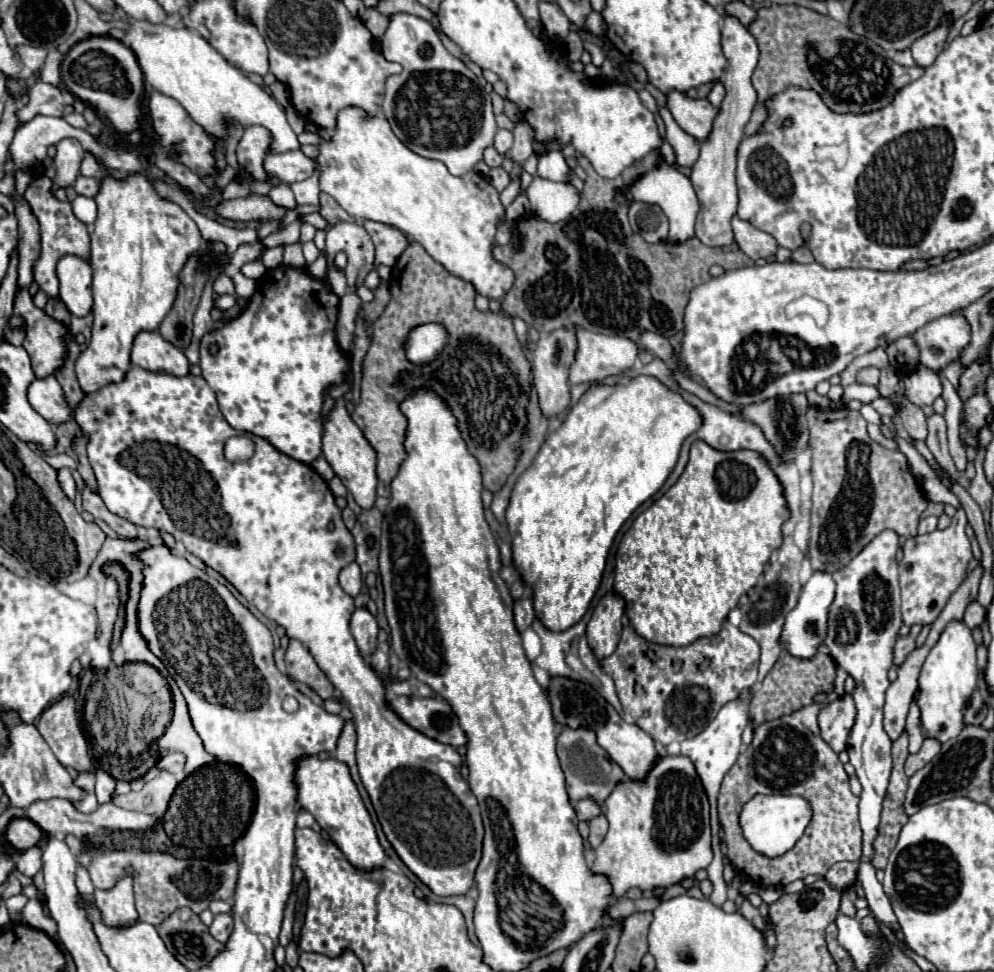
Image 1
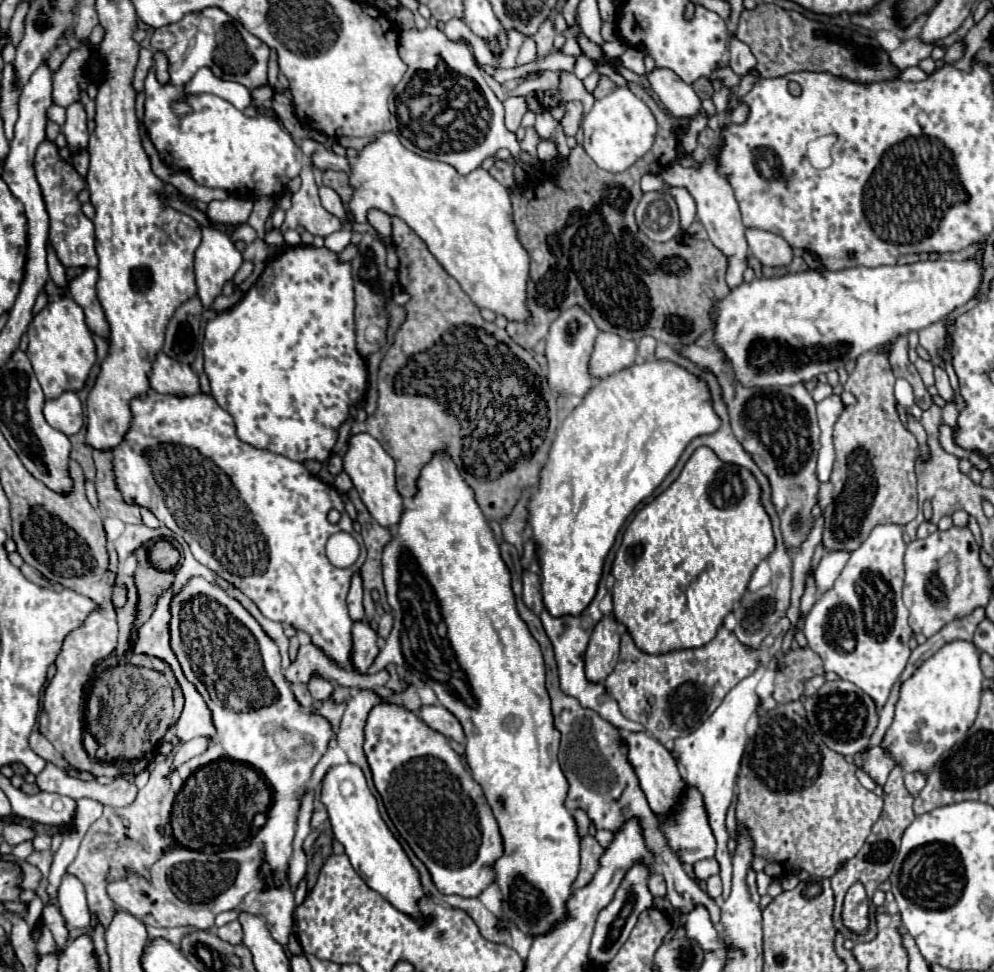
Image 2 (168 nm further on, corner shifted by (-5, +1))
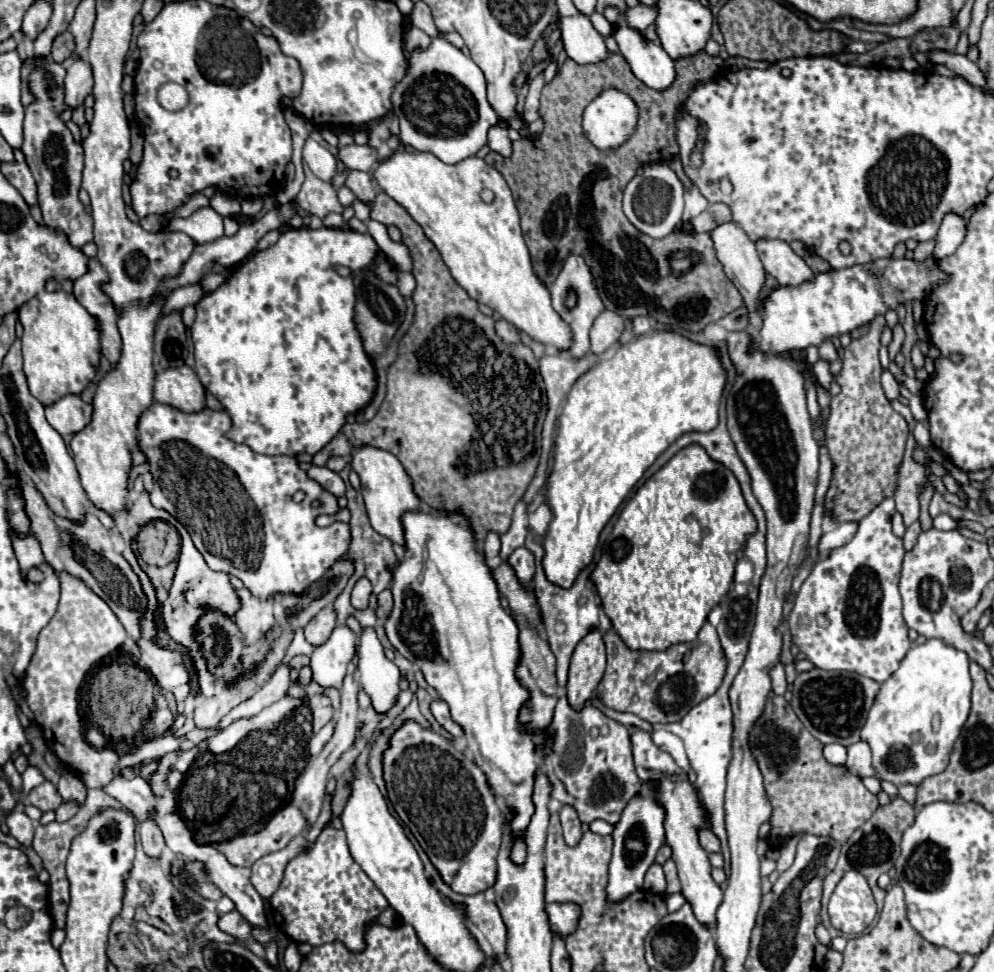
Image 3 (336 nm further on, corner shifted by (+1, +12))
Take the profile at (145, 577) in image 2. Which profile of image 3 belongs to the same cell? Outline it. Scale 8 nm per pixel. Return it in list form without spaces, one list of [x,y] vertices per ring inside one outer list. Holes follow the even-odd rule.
[[[176,561],[164,565],[164,567],[152,567],[152,565],[146,565],[142,563],[140,565],[148,577],[152,579],[154,587],[156,587],[156,595],[158,595],[158,603],[162,605],[164,599],[168,597],[168,587],[172,587],[172,579],[174,579],[174,573],[176,573]]]

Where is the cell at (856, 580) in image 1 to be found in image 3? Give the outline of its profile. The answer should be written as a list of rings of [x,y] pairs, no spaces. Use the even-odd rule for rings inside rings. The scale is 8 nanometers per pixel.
[[[888,497],[860,521],[858,531],[850,543],[830,551],[828,557],[818,559],[794,599],[794,607],[788,615],[792,643],[818,669],[824,667],[826,671],[850,671],[884,683],[892,675],[892,671],[896,671],[910,649],[908,625],[902,617],[902,599],[898,591],[904,549],[902,539],[892,533],[892,515],[894,499]]]

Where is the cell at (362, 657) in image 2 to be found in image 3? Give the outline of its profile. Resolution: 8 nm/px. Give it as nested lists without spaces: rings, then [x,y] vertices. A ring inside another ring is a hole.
[[[336,627],[326,643],[314,649],[310,655],[312,681],[320,687],[340,687],[346,675],[346,667],[356,653],[358,637],[350,627]]]

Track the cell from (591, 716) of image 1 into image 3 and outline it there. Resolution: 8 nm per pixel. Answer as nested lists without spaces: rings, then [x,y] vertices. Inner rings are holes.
[[[636,731],[632,735],[632,755],[634,755],[634,765],[636,773],[642,781],[656,779],[658,781],[658,801],[666,809],[666,843],[672,847],[672,859],[676,861],[678,867],[678,877],[682,883],[682,895],[688,903],[692,903],[692,911],[700,923],[704,923],[708,929],[716,927],[716,911],[724,899],[722,889],[714,883],[712,879],[712,867],[708,861],[708,853],[700,847],[698,843],[698,833],[706,827],[706,817],[708,813],[704,807],[700,807],[700,799],[696,795],[696,789],[688,781],[686,771],[682,771],[674,759],[656,747],[646,731]]]

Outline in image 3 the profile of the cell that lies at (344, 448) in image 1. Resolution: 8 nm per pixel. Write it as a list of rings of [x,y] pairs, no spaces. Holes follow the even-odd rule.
[[[362,447],[354,451],[352,455],[352,469],[360,475],[362,481],[362,495],[366,501],[368,517],[372,527],[390,539],[396,545],[404,547],[404,527],[402,527],[402,515],[406,511],[418,511],[420,509],[420,497],[412,491],[412,479],[408,479],[408,473],[404,471],[402,463],[388,451],[374,449],[374,447]]]

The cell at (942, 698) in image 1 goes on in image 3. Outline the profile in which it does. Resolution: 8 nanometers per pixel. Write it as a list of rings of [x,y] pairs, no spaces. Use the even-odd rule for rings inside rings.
[[[928,639],[926,643],[912,647],[908,651],[908,655],[902,659],[900,667],[890,675],[890,679],[880,685],[880,691],[878,691],[874,703],[872,703],[872,709],[868,713],[868,719],[866,719],[866,723],[864,723],[862,731],[860,731],[860,739],[870,745],[870,751],[872,751],[872,767],[874,767],[878,779],[890,781],[896,787],[900,787],[900,785],[914,785],[914,787],[918,787],[926,777],[938,775],[940,771],[944,771],[944,767],[948,767],[948,755],[952,753],[952,747],[954,747],[954,743],[956,743],[956,739],[958,739],[958,735],[960,735],[960,731],[962,731],[962,727],[964,727],[964,723],[968,719],[968,713],[970,713],[972,679],[970,679],[970,673],[968,673],[968,665],[970,665],[970,661],[968,661],[968,655],[964,651],[958,651],[954,647],[944,645],[940,639]]]

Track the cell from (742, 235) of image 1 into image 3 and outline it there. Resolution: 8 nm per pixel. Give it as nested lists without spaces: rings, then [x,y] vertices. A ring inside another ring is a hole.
[[[760,239],[756,241],[756,249],[764,269],[782,285],[782,287],[798,287],[800,283],[812,279],[812,269],[806,265],[802,257],[798,257],[788,243]]]

